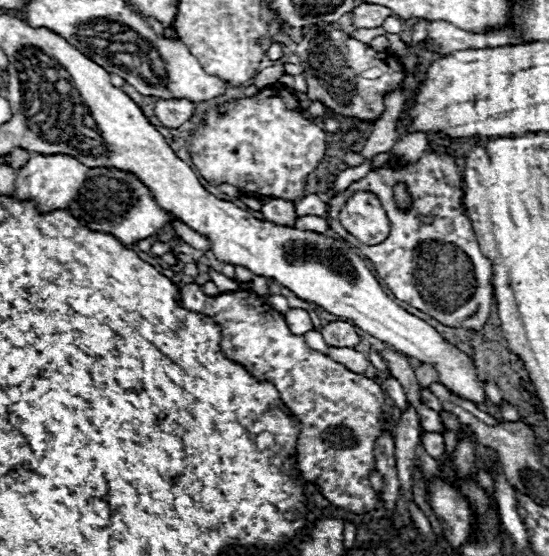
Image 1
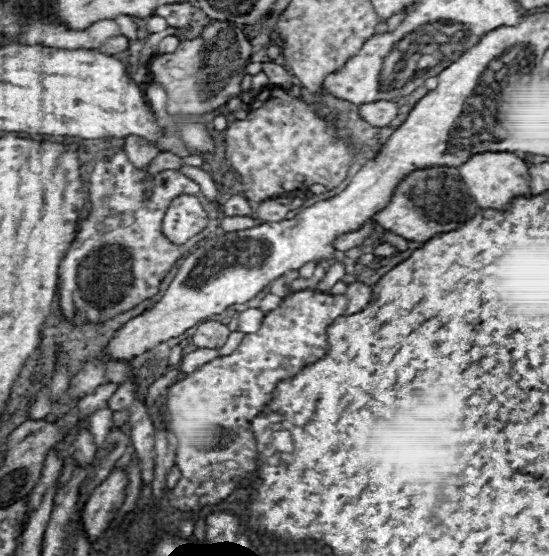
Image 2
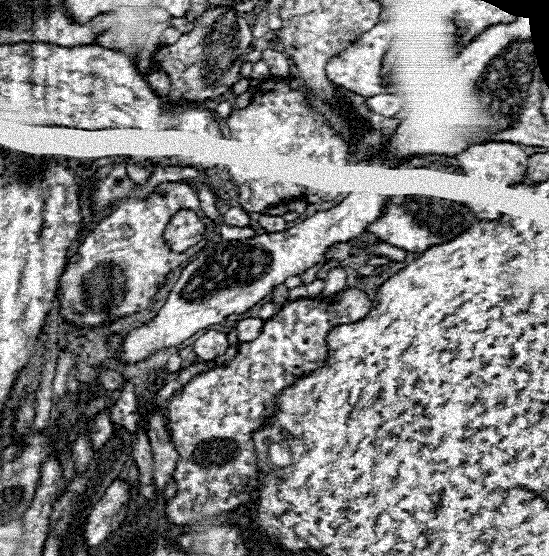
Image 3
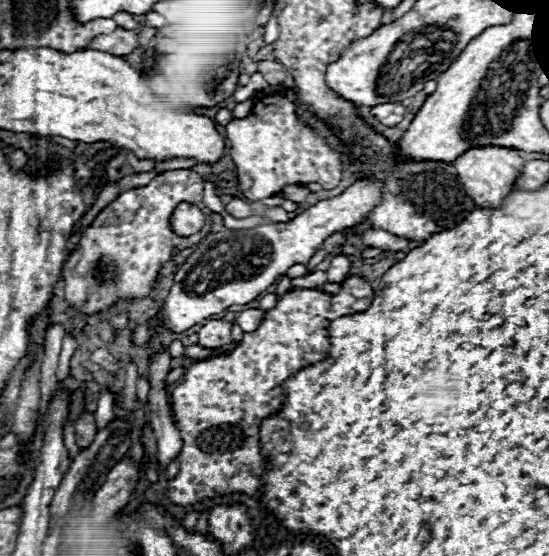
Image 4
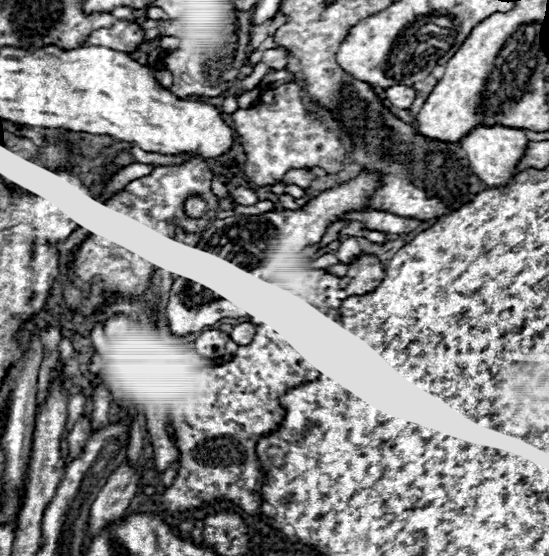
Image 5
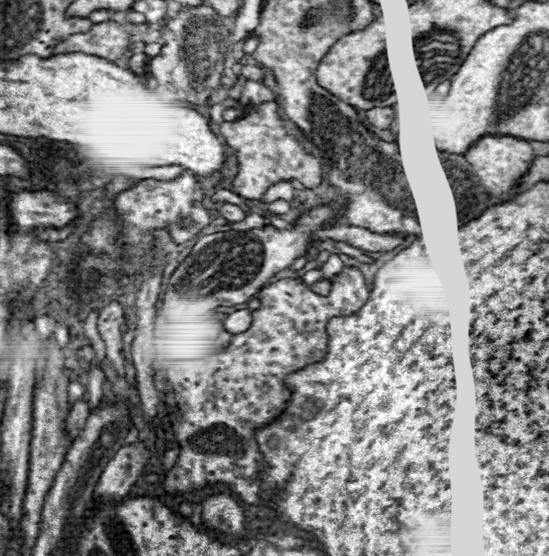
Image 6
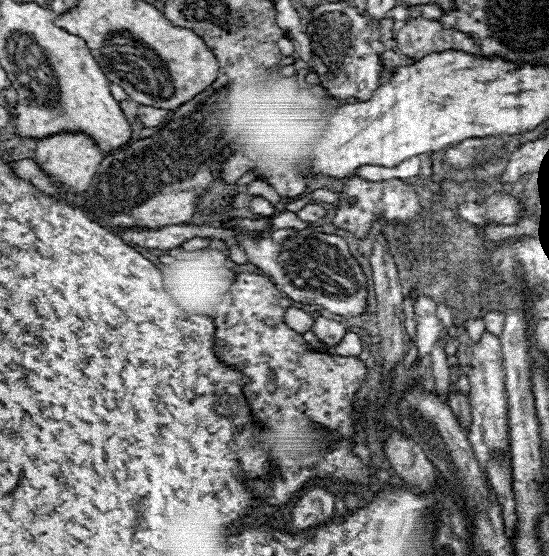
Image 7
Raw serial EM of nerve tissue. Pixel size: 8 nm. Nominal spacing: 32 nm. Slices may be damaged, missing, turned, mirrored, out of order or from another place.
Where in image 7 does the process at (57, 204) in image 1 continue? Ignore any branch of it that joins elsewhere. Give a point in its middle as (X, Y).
(71, 158)

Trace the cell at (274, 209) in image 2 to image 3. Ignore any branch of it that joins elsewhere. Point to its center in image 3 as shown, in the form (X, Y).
(271, 224)

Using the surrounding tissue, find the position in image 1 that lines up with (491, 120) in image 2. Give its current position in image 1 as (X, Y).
(57, 120)

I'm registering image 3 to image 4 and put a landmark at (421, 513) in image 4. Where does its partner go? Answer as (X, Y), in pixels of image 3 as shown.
(419, 526)

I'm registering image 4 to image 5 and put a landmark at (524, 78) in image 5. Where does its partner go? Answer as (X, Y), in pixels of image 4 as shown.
(517, 92)

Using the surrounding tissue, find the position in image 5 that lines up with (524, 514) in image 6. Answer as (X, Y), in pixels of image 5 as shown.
(507, 519)

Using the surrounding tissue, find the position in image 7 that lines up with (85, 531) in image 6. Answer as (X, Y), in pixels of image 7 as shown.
(456, 530)

